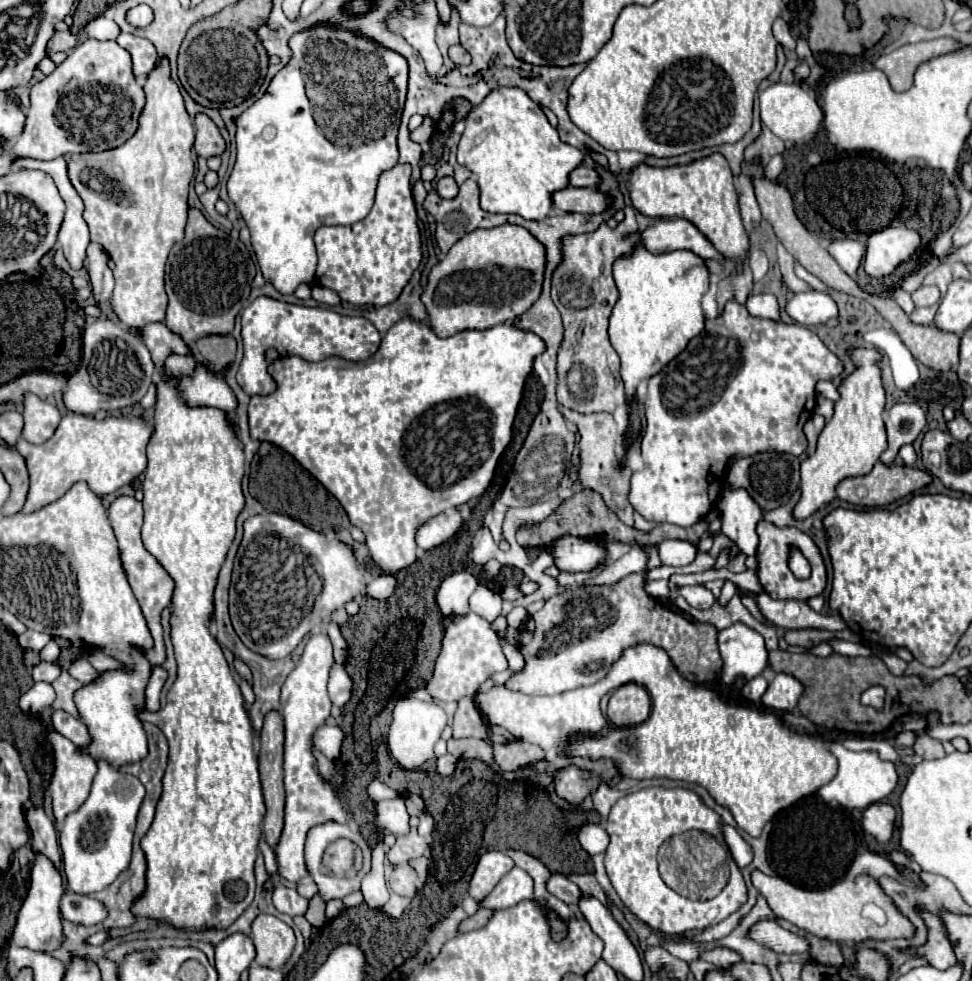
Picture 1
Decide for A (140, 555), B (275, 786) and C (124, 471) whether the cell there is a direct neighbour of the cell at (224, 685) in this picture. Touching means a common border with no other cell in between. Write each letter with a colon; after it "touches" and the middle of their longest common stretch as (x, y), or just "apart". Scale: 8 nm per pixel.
A: touches (163, 569)
B: touches (261, 793)
C: touches (147, 447)

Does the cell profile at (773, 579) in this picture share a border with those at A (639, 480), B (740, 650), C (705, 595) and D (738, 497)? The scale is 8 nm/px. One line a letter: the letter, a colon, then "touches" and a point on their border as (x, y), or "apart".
A: apart
B: apart
C: apart
D: touches (757, 536)

